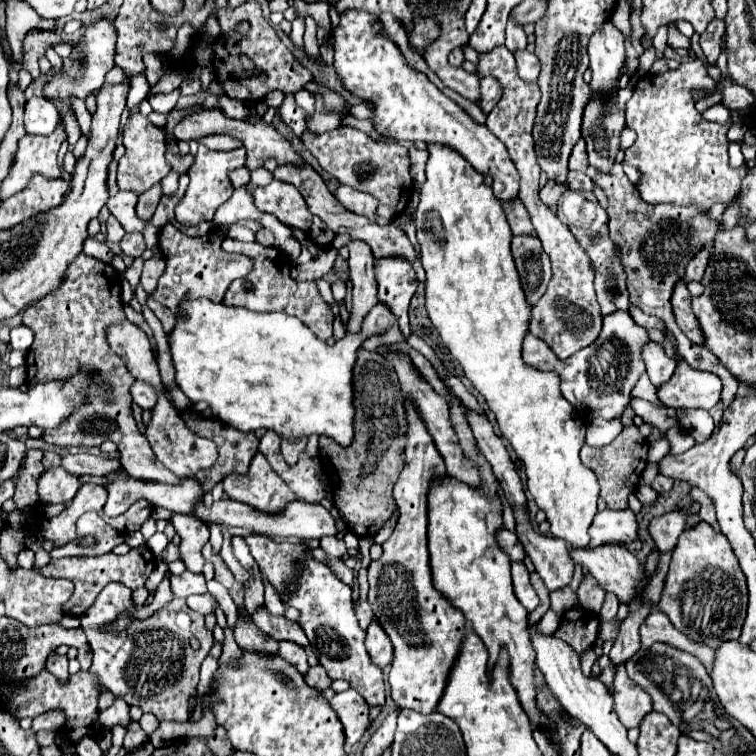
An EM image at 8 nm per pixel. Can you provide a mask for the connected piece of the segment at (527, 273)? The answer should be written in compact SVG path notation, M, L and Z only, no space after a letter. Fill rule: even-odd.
M520 235L512 239L512 255L520 273L522 289L530 307L538 303L550 281L550 259L542 249L540 239L532 235Z

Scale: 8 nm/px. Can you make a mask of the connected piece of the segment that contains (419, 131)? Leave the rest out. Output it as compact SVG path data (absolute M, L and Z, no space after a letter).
M350 9L340 13L340 23L330 33L334 39L334 69L352 95L374 105L372 123L376 133L384 139L448 145L460 151L460 155L480 173L494 179L492 189L500 203L518 197L520 179L506 147L498 143L486 127L478 125L460 105L448 99L424 73L412 69L384 27L380 31L374 29L376 23L382 23L376 15L372 17L366 11Z

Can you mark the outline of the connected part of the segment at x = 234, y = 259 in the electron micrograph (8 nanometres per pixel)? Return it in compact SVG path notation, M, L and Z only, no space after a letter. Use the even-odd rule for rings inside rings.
M166 225L160 233L160 249L166 257L166 271L160 277L156 291L152 291L152 297L158 303L166 305L174 315L178 315L178 303L192 301L198 297L206 297L214 303L220 303L230 283L234 279L246 277L252 271L252 259L246 255L222 251L222 239L224 237L218 229L212 229L204 237L188 237L180 233L174 225Z

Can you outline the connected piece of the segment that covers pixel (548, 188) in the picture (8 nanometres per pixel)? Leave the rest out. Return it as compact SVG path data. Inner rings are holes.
M550 179L550 181L542 187L542 191L540 191L540 199L542 199L548 207L552 207L566 189L568 189L568 183L554 183L554 181Z

